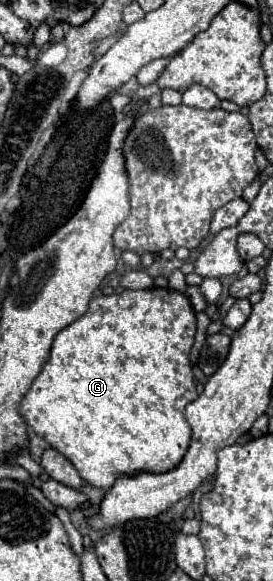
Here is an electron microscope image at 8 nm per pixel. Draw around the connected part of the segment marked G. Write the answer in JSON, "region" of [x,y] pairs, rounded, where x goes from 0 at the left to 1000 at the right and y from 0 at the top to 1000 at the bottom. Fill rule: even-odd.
{"region":[[[557,494],[557,497],[527,497],[527,501],[447,501],[440,508],[410,504],[410,508],[366,508],[366,511],[337,511],[330,515],[330,532],[278,549],[271,556],[242,559],[190,590],[183,601],[183,614],[168,621],[168,628],[154,632],[147,645],[132,649],[132,656],[117,659],[110,673],[88,680],[88,687],[73,690],[73,714],[88,718],[88,725],[125,738],[132,749],[147,749],[168,762],[183,762],[183,769],[198,769],[205,776],[220,776],[293,814],[293,821],[344,835],[344,838],[374,838],[374,842],[403,842],[418,835],[418,824],[432,821],[432,814],[505,814],[505,811],[549,811],[549,814],[593,814],[593,811],[623,811],[630,804],[645,804],[689,766],[696,766],[696,731],[681,725],[674,714],[674,701],[711,690],[725,683],[718,676],[718,663],[711,663],[711,642],[703,642],[703,628],[696,628],[696,597],[711,594],[711,573],[718,573],[718,546],[711,546],[711,532],[689,518],[689,511],[659,501],[637,497],[601,497],[601,494]]]}

